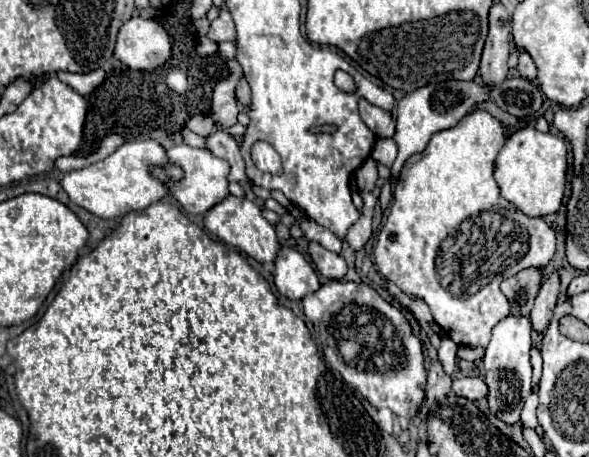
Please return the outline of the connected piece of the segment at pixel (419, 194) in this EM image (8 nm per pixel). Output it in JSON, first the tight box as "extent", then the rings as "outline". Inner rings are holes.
{"extent":[374,108,556,348],"outline":[[[482,108],[466,114],[456,126],[436,132],[424,152],[404,162],[394,186],[390,214],[374,246],[378,272],[406,294],[422,298],[430,306],[436,324],[458,346],[486,348],[490,330],[510,314],[510,304],[500,292],[500,282],[528,266],[544,268],[556,252],[554,230],[542,218],[522,214],[512,202],[500,196],[494,180],[494,160],[504,142],[504,124]]]}

